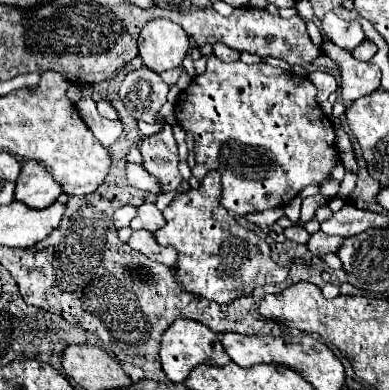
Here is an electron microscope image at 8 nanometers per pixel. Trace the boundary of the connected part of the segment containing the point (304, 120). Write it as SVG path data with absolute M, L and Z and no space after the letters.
M215 54L207 56L205 74L191 80L175 104L175 118L179 126L195 138L195 166L193 178L201 182L201 172L217 170L221 174L223 194L221 204L225 210L245 216L249 212L263 212L279 208L291 202L305 186L321 186L331 176L339 148L335 144L335 130L331 120L323 116L321 106L315 100L315 86L307 78L299 78L293 72L261 64L243 64L241 60L225 64Z

